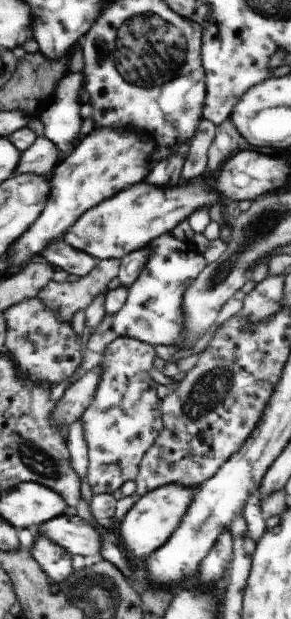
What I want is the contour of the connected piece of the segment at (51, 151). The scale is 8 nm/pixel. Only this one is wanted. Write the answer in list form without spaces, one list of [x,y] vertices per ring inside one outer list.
[[[46,136],[38,137],[36,142],[20,156],[16,175],[32,172],[32,174],[38,174],[38,176],[49,177],[62,157],[63,155],[52,140],[48,140]]]

